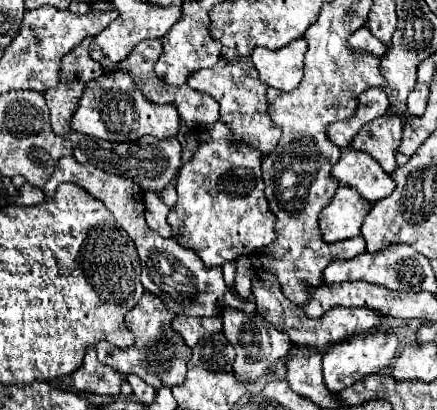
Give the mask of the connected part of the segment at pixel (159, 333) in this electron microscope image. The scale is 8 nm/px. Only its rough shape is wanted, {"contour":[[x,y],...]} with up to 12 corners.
{"contour":[[145,292],[125,316],[135,344],[95,345],[99,362],[155,390],[183,384],[191,348]]}

